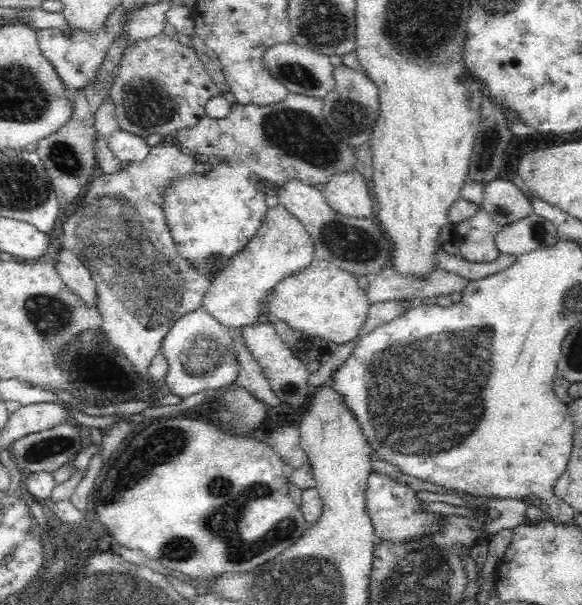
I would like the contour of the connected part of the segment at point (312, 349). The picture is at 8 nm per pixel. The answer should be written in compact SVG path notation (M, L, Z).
M272 319L272 323L276 334L293 351L295 357L304 364L314 362L314 360L320 363L320 365L326 364L338 348L335 342L322 340L321 338L300 332L299 330L292 330L281 320Z

